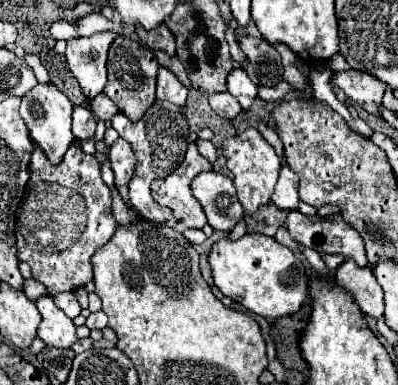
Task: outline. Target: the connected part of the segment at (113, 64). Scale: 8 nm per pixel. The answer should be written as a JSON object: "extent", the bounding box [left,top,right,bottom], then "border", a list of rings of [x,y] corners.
{"extent":[104,36,160,120],"border":[[[118,36],[112,42],[110,54],[108,54],[108,84],[104,88],[104,94],[110,96],[116,102],[116,106],[120,108],[120,112],[124,112],[130,120],[140,120],[144,116],[144,112],[156,100],[154,88],[156,88],[158,68],[160,66],[148,48],[140,46],[138,42],[130,40],[128,36]]]}

